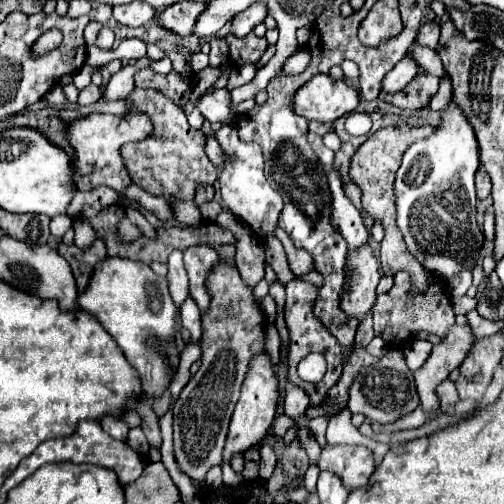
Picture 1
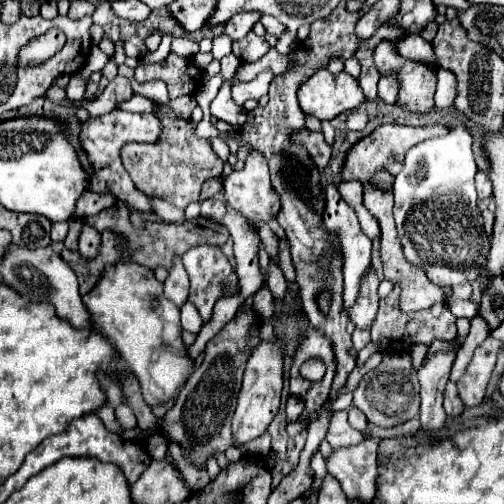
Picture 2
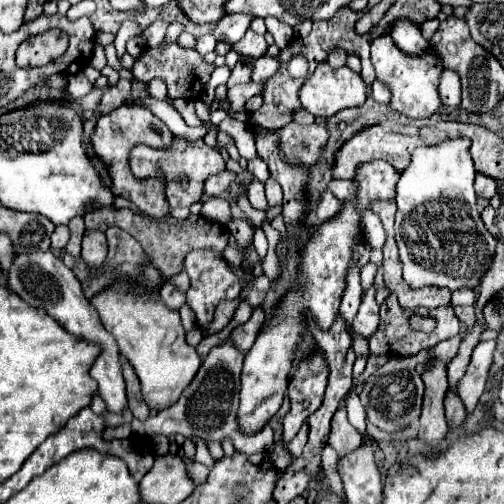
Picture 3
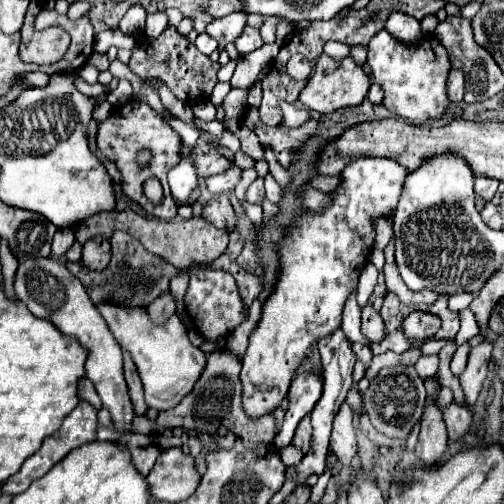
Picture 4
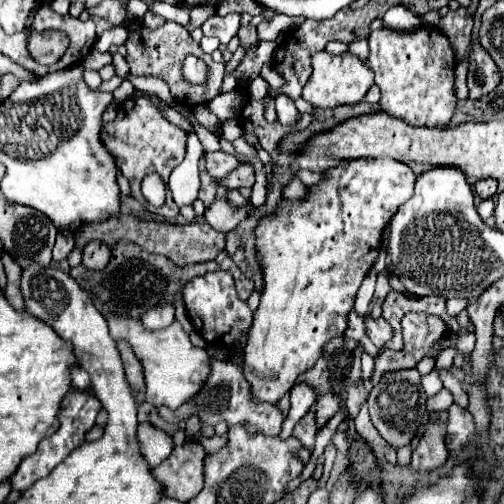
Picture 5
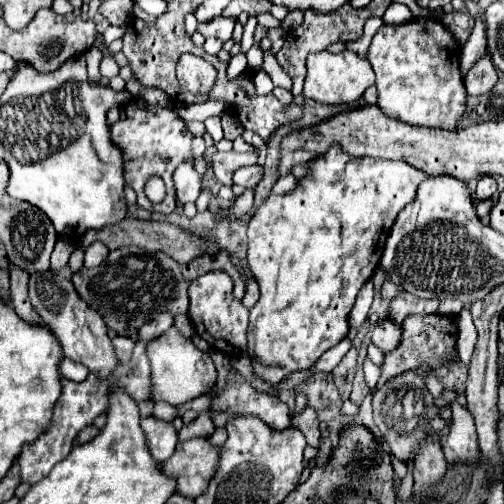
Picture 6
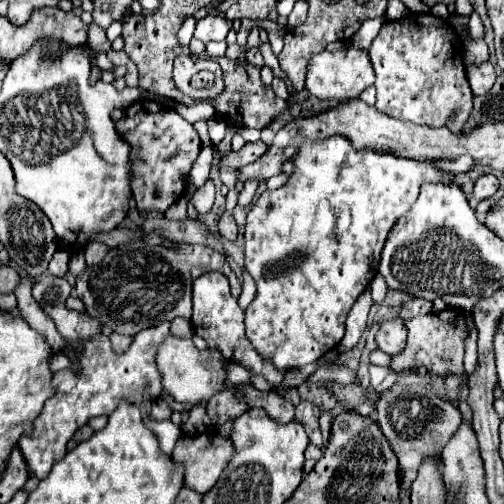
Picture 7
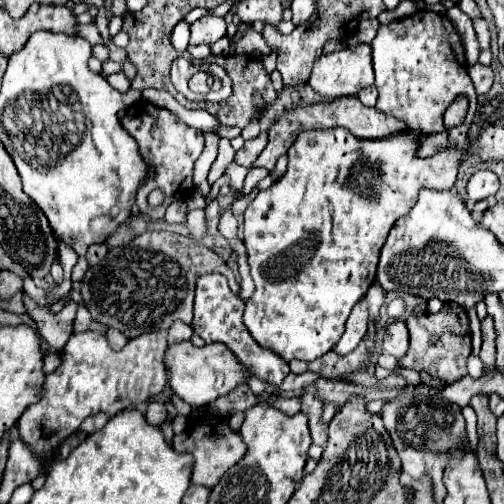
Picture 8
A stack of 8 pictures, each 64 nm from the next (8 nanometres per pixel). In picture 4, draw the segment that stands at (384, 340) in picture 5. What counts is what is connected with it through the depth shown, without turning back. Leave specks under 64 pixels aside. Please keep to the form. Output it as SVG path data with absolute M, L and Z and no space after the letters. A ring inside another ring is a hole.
M366 304L366 308L362 310L362 332L370 342L380 342L386 336L384 320L378 312L374 312L372 304Z

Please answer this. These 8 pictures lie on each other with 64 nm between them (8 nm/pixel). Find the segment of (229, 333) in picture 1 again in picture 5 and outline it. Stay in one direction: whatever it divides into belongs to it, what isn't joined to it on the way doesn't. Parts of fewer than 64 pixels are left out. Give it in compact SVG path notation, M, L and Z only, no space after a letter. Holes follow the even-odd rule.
M212 360L212 376L208 376L208 384L204 384L204 388L196 394L196 398L188 400L188 404L182 404L178 410L174 410L178 420L188 418L190 414L200 416L202 422L214 426L220 420L226 420L228 426L232 424L240 424L240 422L248 422L250 428L260 428L260 432L268 434L268 436L278 436L282 430L282 422L284 422L284 414L280 410L278 404L264 404L260 400L256 400L252 396L252 388L246 382L242 370L230 362L230 360Z

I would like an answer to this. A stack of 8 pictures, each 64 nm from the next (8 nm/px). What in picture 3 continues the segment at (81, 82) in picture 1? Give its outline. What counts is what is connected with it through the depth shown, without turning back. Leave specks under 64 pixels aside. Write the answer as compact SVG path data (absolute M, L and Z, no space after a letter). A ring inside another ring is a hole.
M95 44L90 65L95 69L101 71L106 64L107 59L103 47L100 46L99 44Z

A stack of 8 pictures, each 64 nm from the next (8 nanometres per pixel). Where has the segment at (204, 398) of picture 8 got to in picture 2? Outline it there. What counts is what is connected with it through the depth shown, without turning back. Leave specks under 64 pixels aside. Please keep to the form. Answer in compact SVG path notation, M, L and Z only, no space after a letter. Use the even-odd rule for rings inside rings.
M116 264L106 272L104 280L96 284L96 288L82 300L90 310L94 324L104 332L104 336L108 336L112 344L116 344L118 354L128 362L128 368L138 378L146 404L160 406L168 400L174 400L194 370L194 358L188 356L188 346L182 342L180 308L164 298L162 282L154 278L154 272L140 264Z

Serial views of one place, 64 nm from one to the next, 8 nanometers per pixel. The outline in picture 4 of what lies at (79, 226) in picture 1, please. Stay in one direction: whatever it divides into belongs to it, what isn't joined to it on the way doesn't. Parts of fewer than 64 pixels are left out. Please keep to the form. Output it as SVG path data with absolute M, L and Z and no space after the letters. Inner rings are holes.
M92 238L82 248L82 262L90 270L104 270L110 262L110 242L104 238Z

